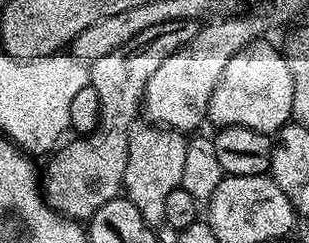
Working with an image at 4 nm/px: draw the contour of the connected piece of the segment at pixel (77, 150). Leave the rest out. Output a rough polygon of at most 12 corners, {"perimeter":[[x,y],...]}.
{"perimeter":[[168,20],[89,63],[91,134],[44,166],[57,214],[88,220],[123,193],[152,72],[200,26]]}

